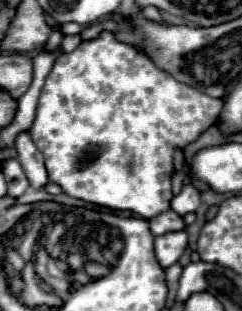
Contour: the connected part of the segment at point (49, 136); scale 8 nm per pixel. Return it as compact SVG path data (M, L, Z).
M102 32L96 40L82 42L74 52L62 54L56 60L56 64L54 64L52 72L48 74L46 84L42 88L42 96L38 102L38 114L36 114L36 120L30 128L30 136L36 144L36 148L44 154L50 182L60 184L64 194L74 196L74 198L82 198L82 200L98 204L98 206L106 206L110 210L130 210L130 212L150 220L156 214L170 210L170 200L172 200L172 186L170 186L172 172L170 172L170 168L174 168L174 164L172 164L174 148L184 148L186 144L194 142L204 130L208 130L212 124L216 124L222 104L224 104L224 100L220 100L220 98L210 98L210 96L198 92L196 88L190 88L188 84L178 84L178 80L174 80L168 72L154 68L154 64L150 64L150 60L146 60L146 56L142 56L140 52L134 52L134 48L130 48L128 44L118 44L118 40L114 40L112 32Z

